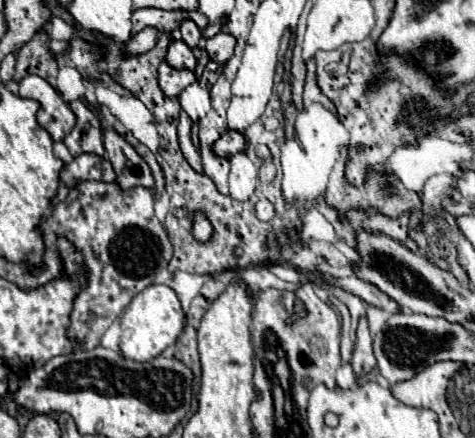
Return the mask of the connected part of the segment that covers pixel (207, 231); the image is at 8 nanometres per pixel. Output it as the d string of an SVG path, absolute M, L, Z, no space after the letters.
M195 211L191 233L201 243L207 243L213 237L213 225L211 225L211 221L207 219L207 215L203 211Z

